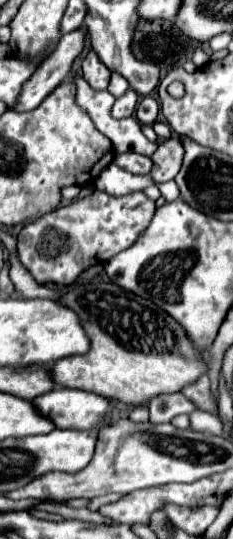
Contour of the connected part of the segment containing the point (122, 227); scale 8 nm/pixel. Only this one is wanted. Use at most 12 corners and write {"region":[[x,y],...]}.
{"region":[[95,190],[25,224],[19,260],[71,286],[129,248],[155,202]]}

